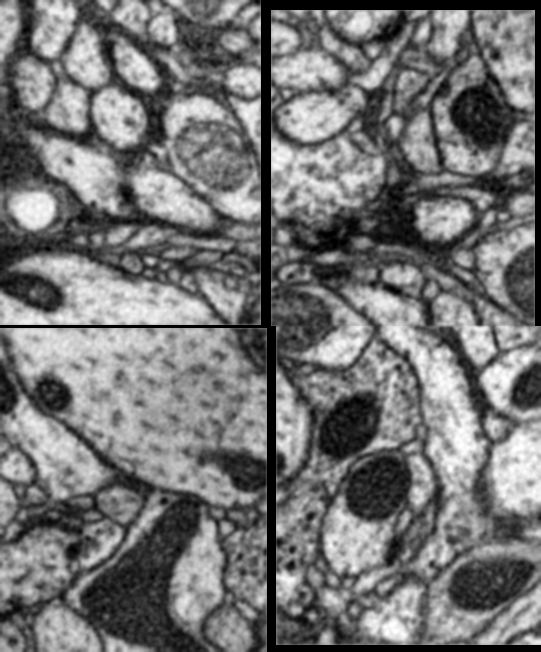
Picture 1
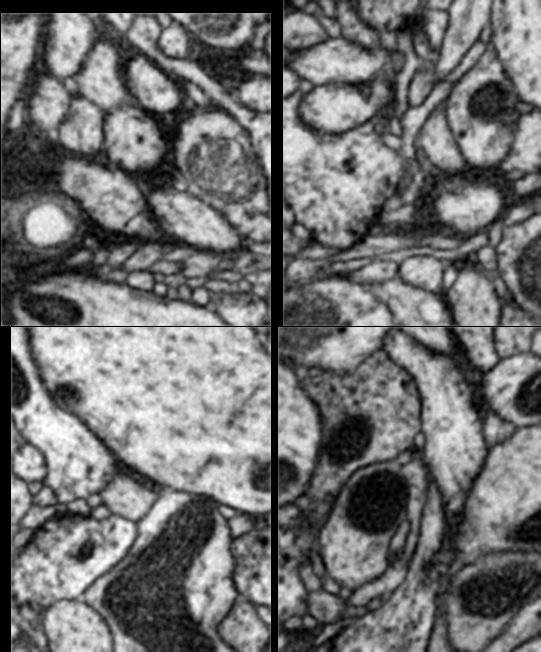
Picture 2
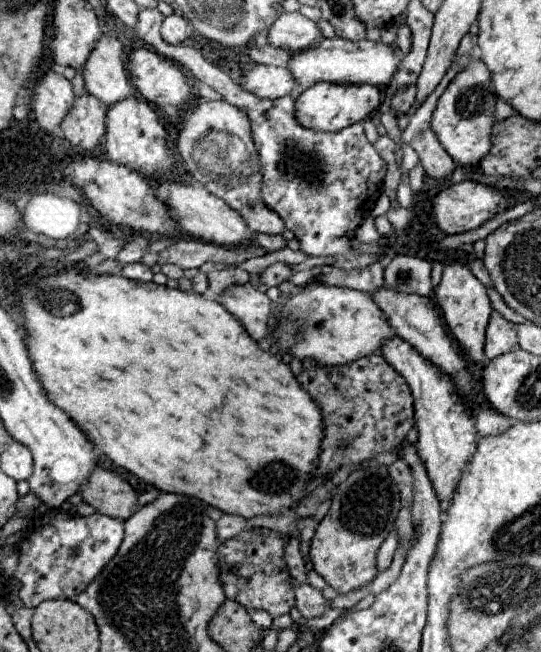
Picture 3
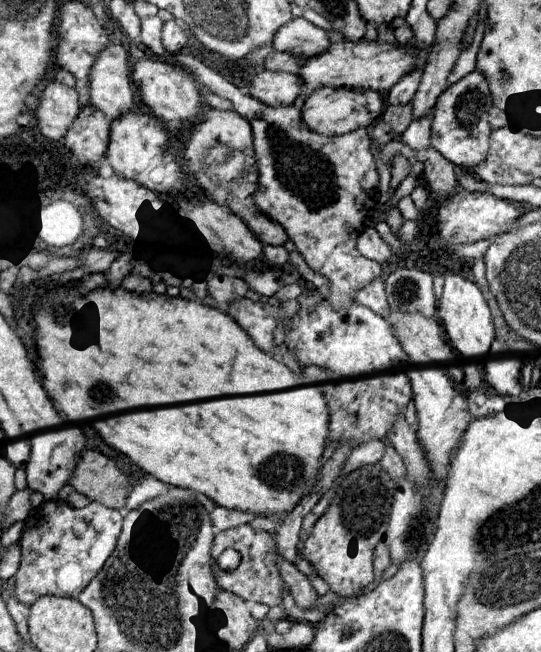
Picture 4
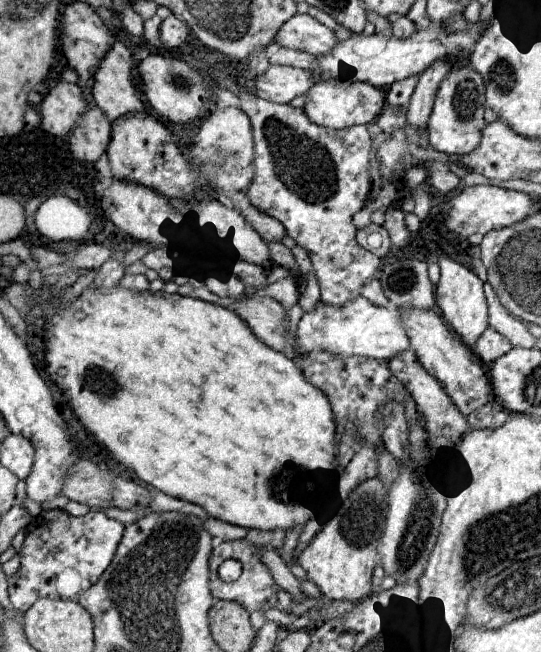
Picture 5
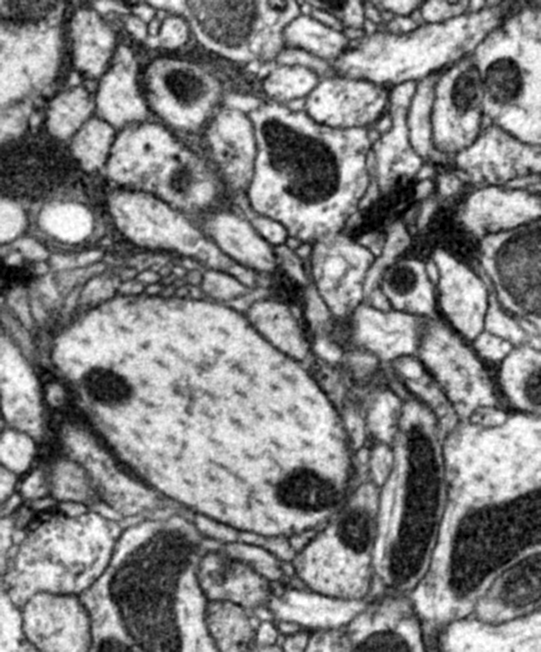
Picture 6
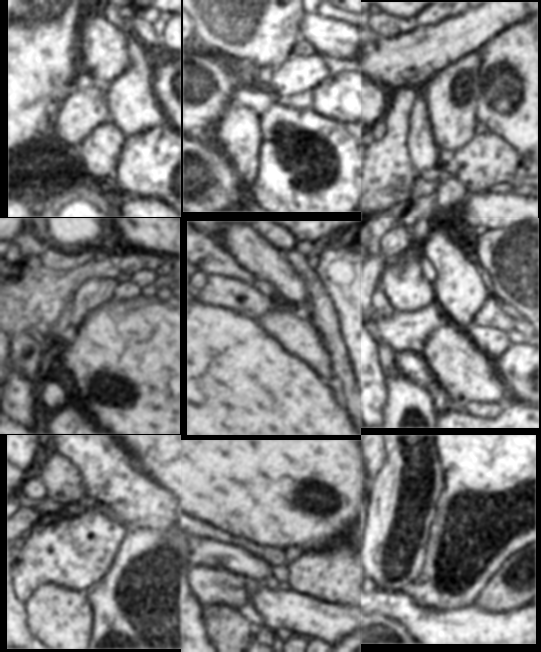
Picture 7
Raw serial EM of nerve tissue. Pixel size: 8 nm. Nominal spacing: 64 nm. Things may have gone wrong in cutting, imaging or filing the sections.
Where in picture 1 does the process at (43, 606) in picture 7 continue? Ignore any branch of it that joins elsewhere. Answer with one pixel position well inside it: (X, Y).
(70, 648)

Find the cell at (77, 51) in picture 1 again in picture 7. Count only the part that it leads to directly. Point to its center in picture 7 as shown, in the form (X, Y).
(133, 107)

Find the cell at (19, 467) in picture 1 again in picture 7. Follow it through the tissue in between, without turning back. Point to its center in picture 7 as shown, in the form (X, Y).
(21, 441)

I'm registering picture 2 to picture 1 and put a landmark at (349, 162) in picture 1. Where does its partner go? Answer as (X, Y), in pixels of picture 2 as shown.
(367, 153)

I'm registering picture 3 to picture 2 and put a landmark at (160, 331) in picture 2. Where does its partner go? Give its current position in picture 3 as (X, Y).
(149, 331)

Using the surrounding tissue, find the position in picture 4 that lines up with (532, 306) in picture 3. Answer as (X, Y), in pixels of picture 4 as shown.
(535, 323)

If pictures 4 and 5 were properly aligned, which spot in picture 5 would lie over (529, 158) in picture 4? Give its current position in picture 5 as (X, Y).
(528, 151)

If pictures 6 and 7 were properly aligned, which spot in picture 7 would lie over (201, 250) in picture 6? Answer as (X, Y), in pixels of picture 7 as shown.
(208, 254)

